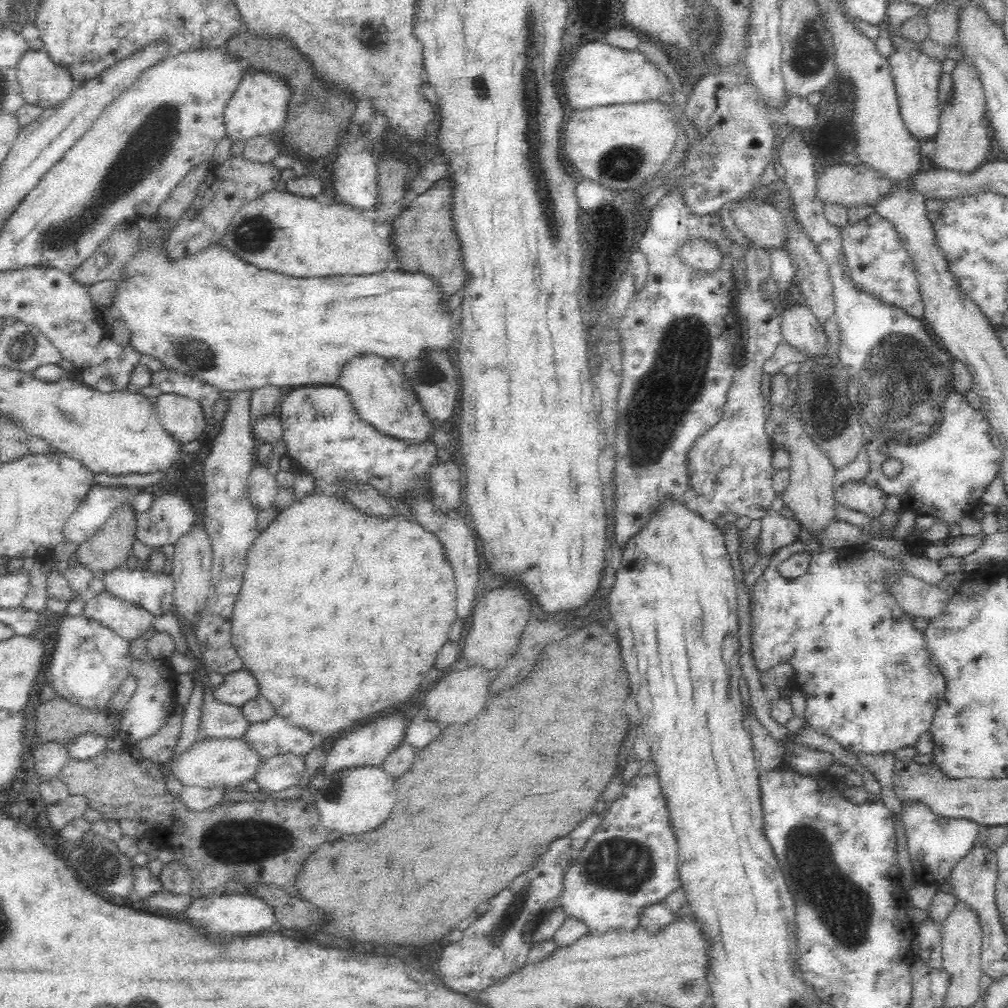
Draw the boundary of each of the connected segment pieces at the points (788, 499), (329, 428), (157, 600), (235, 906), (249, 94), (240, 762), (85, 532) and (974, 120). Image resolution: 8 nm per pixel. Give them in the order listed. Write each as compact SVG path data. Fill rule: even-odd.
M797 404L786 424L788 430L784 449L790 458L789 482L780 493L780 497L785 502L785 511L796 517L802 523L804 530L808 530L812 536L822 538L824 532L830 528L830 524L835 521L836 509L834 508L837 500L834 497L833 484L837 468L830 458L821 454L816 444L803 433L801 422L797 420L796 406Z
M334 384L328 385L304 385L291 389L286 389L281 401L280 420L283 426L283 438L287 442L287 455L292 460L292 464L300 463L302 467L310 469L316 473L318 491L326 491L330 495L340 495L339 490L333 484L333 478L336 475L350 475L368 481L374 485L383 495L389 497L398 496L404 498L405 488L411 483L416 476L430 477L430 485L436 493L434 501L438 505L442 505L444 509L452 507L460 507L460 468L452 462L452 460L440 460L438 456L438 446L435 442L424 441L405 441L402 439L391 437L387 434L378 432L371 424L360 420L355 413L351 403L351 396L340 387Z
M126 564L98 575L104 583L104 591L142 606L154 616L168 612L173 602L174 579L166 571Z
M236 892L210 898L193 899L192 904L176 916L182 920L196 923L197 926L207 928L212 933L226 933L228 935L257 934L269 930L277 922L274 907L252 892L246 894Z
M276 69L248 70L224 110L226 135L232 140L240 138L246 140L248 137L272 133L282 128L286 125L292 98L294 98L294 87L286 77L286 73Z
M246 737L240 738L210 738L209 740L197 741L174 766L174 773L190 786L202 786L212 788L216 786L232 790L254 780L259 774L258 770L264 766L266 755L258 751Z
M95 485L64 525L63 542L78 546L88 540L122 501L132 503L139 513L147 511L155 499L156 491L156 488L132 490Z
M965 59L957 64L952 78L956 94L952 98L952 104L944 106L932 162L936 165L936 169L954 173L958 177L972 177L988 162L986 155L990 152L988 127L981 124L982 118L986 116L985 98L974 69Z

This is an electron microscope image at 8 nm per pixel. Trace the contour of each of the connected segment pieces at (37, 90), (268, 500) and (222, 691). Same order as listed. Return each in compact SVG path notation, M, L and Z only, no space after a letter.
M45 49L26 52L18 64L17 75L18 82L21 84L21 96L24 97L25 102L36 103L43 109L67 99L81 85L79 79L74 77L72 69L54 62Z
M257 462L249 474L250 500L260 509L267 509L278 494L275 474L270 472L268 464Z
M244 668L224 676L224 682L213 689L213 697L221 703L244 707L260 694L260 682L252 670Z

